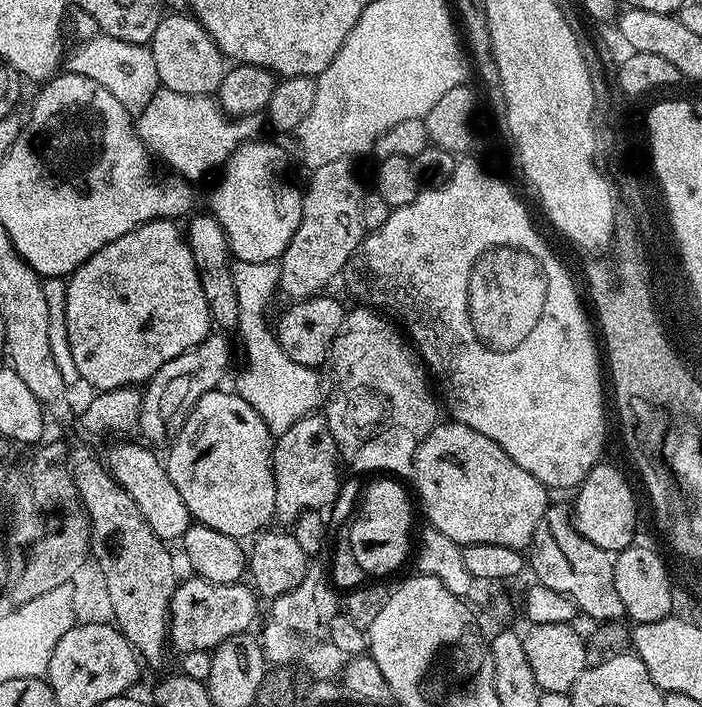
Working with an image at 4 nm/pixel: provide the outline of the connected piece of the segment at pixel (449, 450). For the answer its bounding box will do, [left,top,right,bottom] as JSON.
[412,431,550,549]

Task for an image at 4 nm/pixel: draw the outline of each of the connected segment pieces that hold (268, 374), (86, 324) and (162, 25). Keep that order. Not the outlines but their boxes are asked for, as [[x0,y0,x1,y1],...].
[[231,259,322,434],[62,218,210,390],[150,16,226,96]]

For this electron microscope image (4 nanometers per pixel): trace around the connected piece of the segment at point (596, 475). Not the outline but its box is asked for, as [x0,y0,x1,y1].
[571,462,636,554]

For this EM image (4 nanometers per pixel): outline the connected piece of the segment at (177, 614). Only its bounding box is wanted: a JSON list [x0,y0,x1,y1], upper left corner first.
[168,579,258,653]

